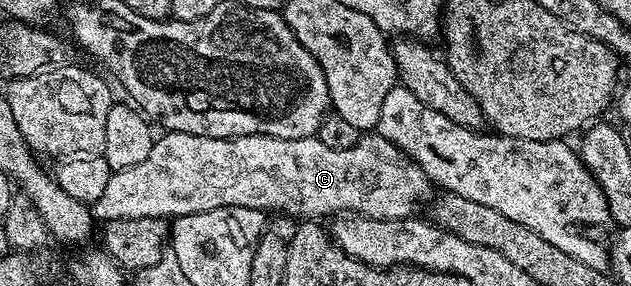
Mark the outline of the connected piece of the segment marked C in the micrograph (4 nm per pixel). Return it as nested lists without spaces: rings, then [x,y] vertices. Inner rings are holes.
[[[166,132],[159,135],[149,151],[148,157],[136,166],[126,167],[122,171],[113,172],[108,180],[107,189],[92,206],[92,214],[95,219],[105,222],[116,218],[144,218],[160,217],[168,220],[188,214],[198,214],[209,210],[224,209],[228,206],[244,206],[245,209],[260,209],[263,212],[289,215],[299,219],[321,219],[322,216],[335,214],[361,214],[373,220],[404,220],[415,215],[421,200],[431,199],[432,185],[430,179],[420,170],[420,166],[404,150],[400,150],[388,138],[377,134],[359,135],[354,148],[348,150],[329,149],[324,142],[320,142],[317,136],[306,136],[304,139],[280,139],[266,135],[242,135],[233,136],[232,139],[208,138],[206,135],[184,134],[183,132]]]

